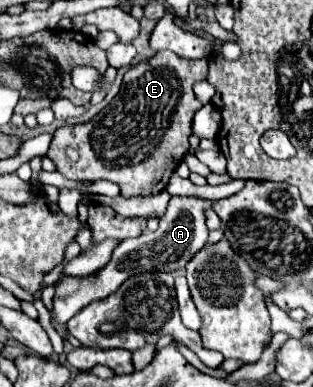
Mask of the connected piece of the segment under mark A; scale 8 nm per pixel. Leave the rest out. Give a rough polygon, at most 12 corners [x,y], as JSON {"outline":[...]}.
{"outline":[[171,196],[155,232],[119,242],[95,274],[61,276],[65,324],[139,272],[175,272],[207,244],[213,200]]}

